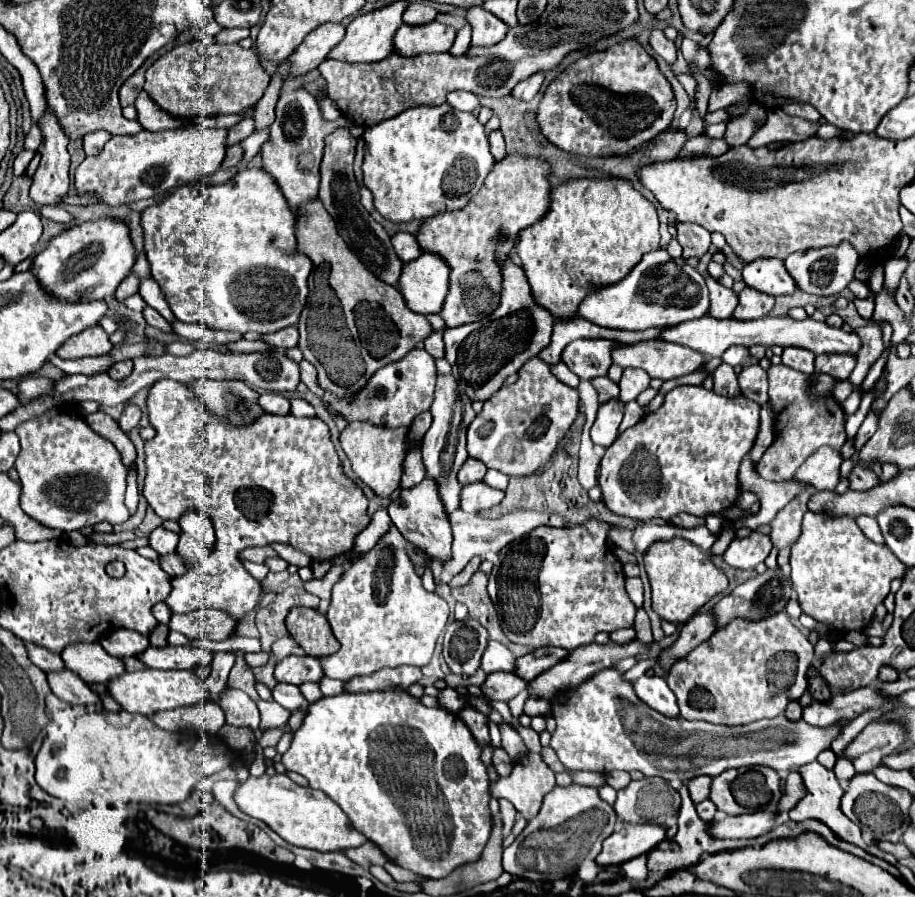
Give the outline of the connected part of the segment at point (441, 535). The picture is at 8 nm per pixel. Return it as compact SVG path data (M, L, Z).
M424 477L422 483L418 483L416 487L402 489L400 496L390 503L387 512L392 523L402 531L402 535L406 535L410 543L424 549L432 559L450 559L450 545L452 545L450 519L444 511L436 479Z

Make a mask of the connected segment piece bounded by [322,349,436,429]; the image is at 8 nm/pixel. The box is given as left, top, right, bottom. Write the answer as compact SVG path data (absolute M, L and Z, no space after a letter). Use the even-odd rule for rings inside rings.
M414 349L404 359L378 369L352 399L340 399L338 395L326 391L322 401L326 409L342 417L346 425L354 421L368 421L374 425L386 425L390 429L394 427L398 429L398 427L410 427L416 415L430 409L434 401L434 387L436 387L434 359L424 349Z

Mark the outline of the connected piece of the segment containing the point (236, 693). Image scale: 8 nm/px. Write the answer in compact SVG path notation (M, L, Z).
M226 689L216 701L222 711L226 713L226 723L234 727L248 727L258 729L260 727L260 711L256 703L240 689Z

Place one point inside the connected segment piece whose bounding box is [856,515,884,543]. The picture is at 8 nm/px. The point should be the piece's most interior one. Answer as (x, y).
(868, 524)

